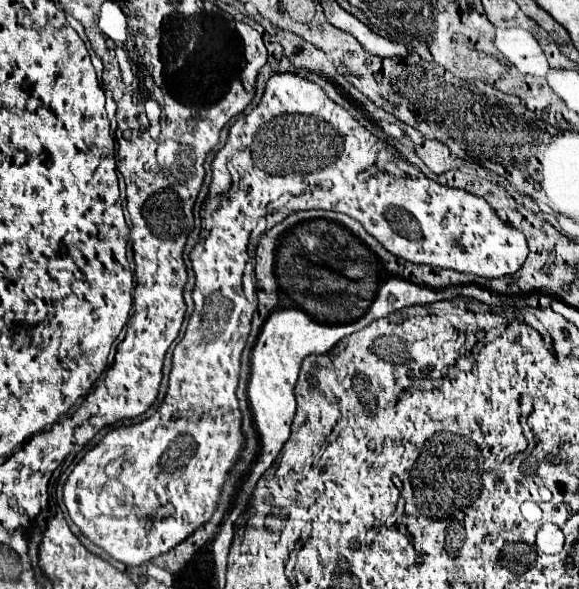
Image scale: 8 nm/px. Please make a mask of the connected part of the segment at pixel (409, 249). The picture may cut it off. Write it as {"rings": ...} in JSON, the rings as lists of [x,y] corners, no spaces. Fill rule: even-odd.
{"rings":[[[284,72],[284,74],[274,74],[268,82],[266,82],[266,88],[264,88],[264,94],[262,94],[262,100],[250,110],[250,114],[246,114],[246,116],[240,116],[234,124],[232,124],[232,128],[230,128],[230,134],[228,134],[228,142],[224,144],[224,148],[220,148],[218,152],[216,152],[216,156],[214,156],[214,160],[212,160],[212,170],[220,170],[220,162],[224,162],[224,160],[228,160],[228,164],[240,174],[240,180],[238,180],[238,190],[234,190],[232,188],[232,184],[230,184],[230,188],[228,188],[228,192],[224,192],[222,196],[220,196],[220,206],[218,206],[218,210],[212,214],[212,228],[210,228],[210,232],[206,234],[206,236],[200,236],[200,240],[196,242],[196,246],[194,246],[194,250],[190,252],[190,262],[192,262],[192,270],[194,270],[194,276],[196,276],[196,282],[194,282],[194,290],[192,290],[192,300],[194,300],[194,312],[192,312],[192,316],[190,316],[190,320],[188,320],[188,328],[186,328],[186,334],[184,334],[184,338],[180,340],[180,344],[176,346],[176,350],[174,350],[174,360],[172,360],[172,372],[170,372],[170,386],[168,386],[168,392],[166,392],[166,398],[164,398],[164,402],[160,404],[160,408],[148,418],[148,420],[144,420],[144,422],[140,422],[140,424],[132,424],[132,426],[120,426],[120,428],[116,428],[116,430],[110,430],[104,438],[102,438],[102,442],[98,444],[98,446],[94,446],[90,452],[86,452],[84,454],[84,458],[76,464],[76,468],[70,472],[70,476],[66,478],[66,482],[64,482],[64,488],[62,488],[62,500],[64,500],[64,506],[68,508],[68,514],[70,514],[70,518],[72,518],[72,522],[80,528],[80,532],[90,540],[90,542],[94,542],[96,546],[100,546],[100,548],[104,548],[114,560],[118,560],[118,562],[122,562],[122,564],[126,564],[126,566],[142,566],[142,564],[148,564],[150,562],[150,558],[154,558],[156,554],[164,554],[164,552],[168,552],[168,550],[172,550],[174,546],[178,546],[180,542],[184,542],[192,532],[196,532],[202,524],[206,524],[206,522],[210,522],[210,518],[212,518],[212,514],[214,514],[214,510],[216,510],[216,506],[218,506],[218,500],[220,500],[220,494],[222,494],[222,486],[224,486],[224,482],[228,480],[228,474],[230,474],[230,470],[232,470],[232,466],[240,460],[240,454],[242,454],[242,450],[244,450],[244,432],[242,432],[242,412],[240,412],[240,408],[238,408],[238,398],[236,398],[236,384],[238,384],[238,372],[240,372],[240,356],[242,356],[242,350],[244,350],[244,346],[246,346],[246,340],[248,340],[248,332],[250,332],[251,321],[254,315],[254,312],[257,309],[257,298],[256,298],[256,288],[255,283],[256,280],[253,274],[251,275],[251,271],[245,271],[245,267],[248,261],[248,256],[246,256],[246,236],[250,236],[252,234],[252,230],[256,228],[256,224],[258,224],[258,220],[260,218],[266,218],[268,216],[268,228],[272,228],[272,226],[276,226],[276,224],[280,224],[286,216],[290,216],[290,214],[294,214],[294,212],[300,212],[300,210],[314,210],[314,208],[318,208],[318,210],[332,210],[332,212],[342,212],[342,214],[346,214],[346,216],[350,216],[350,218],[354,218],[354,220],[358,220],[362,226],[364,226],[364,230],[370,234],[370,236],[374,236],[390,254],[394,254],[394,256],[398,256],[398,258],[402,258],[402,260],[408,260],[408,262],[414,262],[414,264],[430,264],[430,266],[440,266],[440,268],[450,268],[450,270],[456,270],[456,272],[464,272],[464,274],[474,274],[474,276],[484,276],[484,278],[502,278],[502,276],[514,276],[514,272],[518,272],[520,268],[522,268],[522,264],[526,262],[526,258],[528,258],[528,244],[526,244],[526,238],[524,238],[524,234],[522,232],[518,232],[516,228],[512,228],[510,224],[506,224],[506,222],[502,222],[500,218],[498,218],[498,214],[488,206],[488,202],[484,200],[484,198],[478,198],[478,196],[474,196],[474,194],[468,194],[466,190],[454,190],[454,188],[448,188],[448,186],[442,186],[442,184],[438,184],[438,182],[434,182],[434,180],[430,180],[430,178],[426,178],[424,174],[416,174],[416,176],[406,176],[400,168],[396,168],[398,164],[392,164],[392,162],[388,162],[388,172],[386,174],[382,174],[378,168],[376,168],[376,160],[378,160],[378,154],[382,152],[382,150],[386,150],[386,144],[382,142],[382,140],[378,140],[374,134],[370,134],[362,124],[358,124],[342,106],[338,106],[336,102],[332,102],[326,94],[324,94],[324,90],[318,86],[318,84],[314,84],[314,82],[308,82],[308,80],[304,80],[304,78],[300,78],[300,76],[296,76],[296,74],[290,74],[290,72]],[[254,142],[258,142],[258,160],[260,160],[260,170],[258,168],[254,168],[254,156],[250,156],[248,152],[250,152],[250,148],[254,148]],[[118,460],[118,476],[116,476],[116,480],[118,480],[118,502],[116,502],[116,506],[110,506],[110,510],[100,510],[98,508],[98,496],[100,496],[100,492],[104,490],[104,486],[108,486],[108,482],[112,482],[114,484],[114,480],[110,480],[110,476],[106,474],[106,466],[110,464],[110,462],[116,462]]]}

